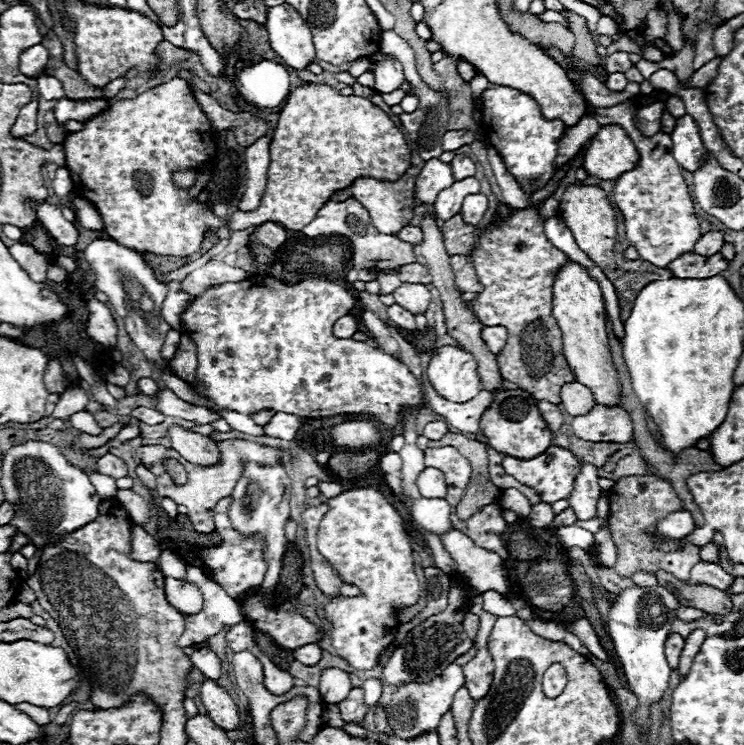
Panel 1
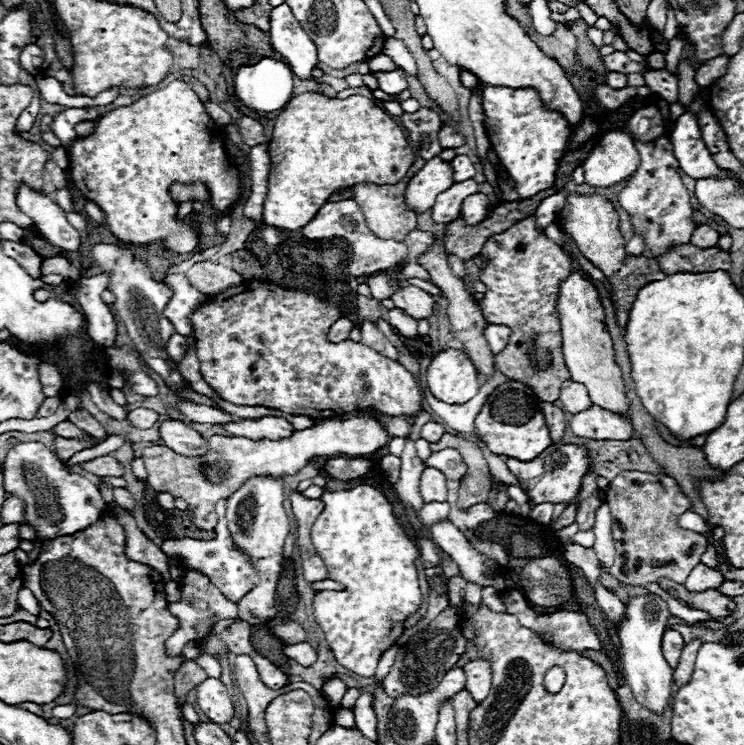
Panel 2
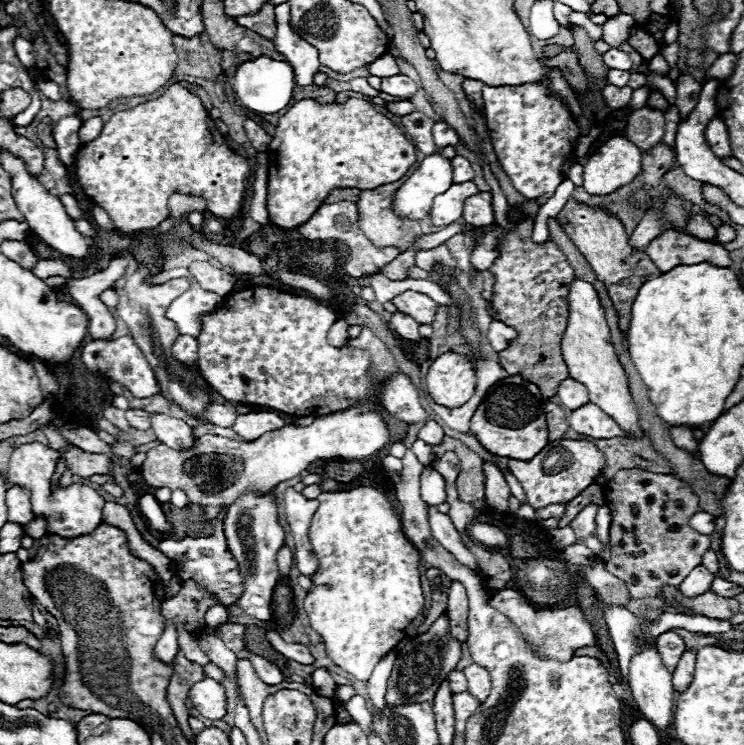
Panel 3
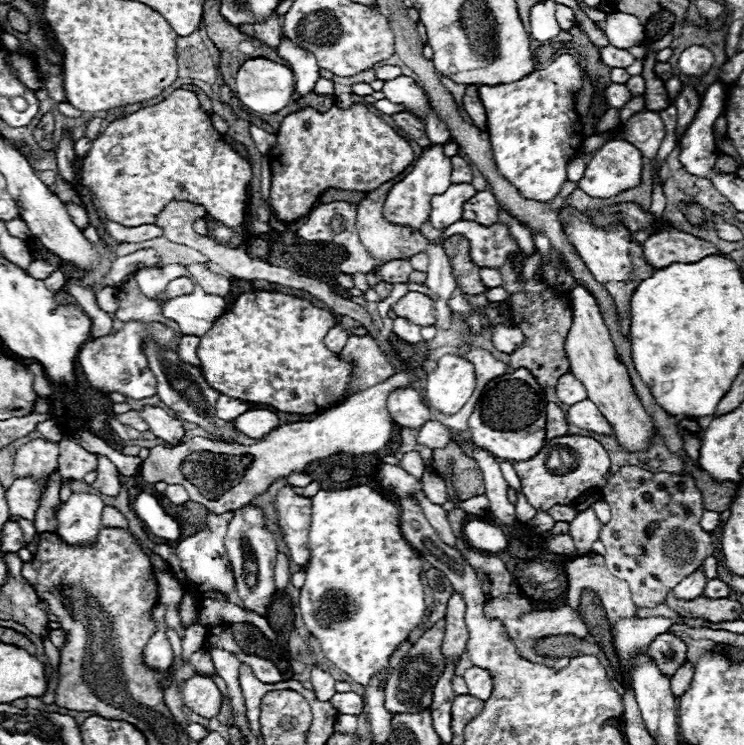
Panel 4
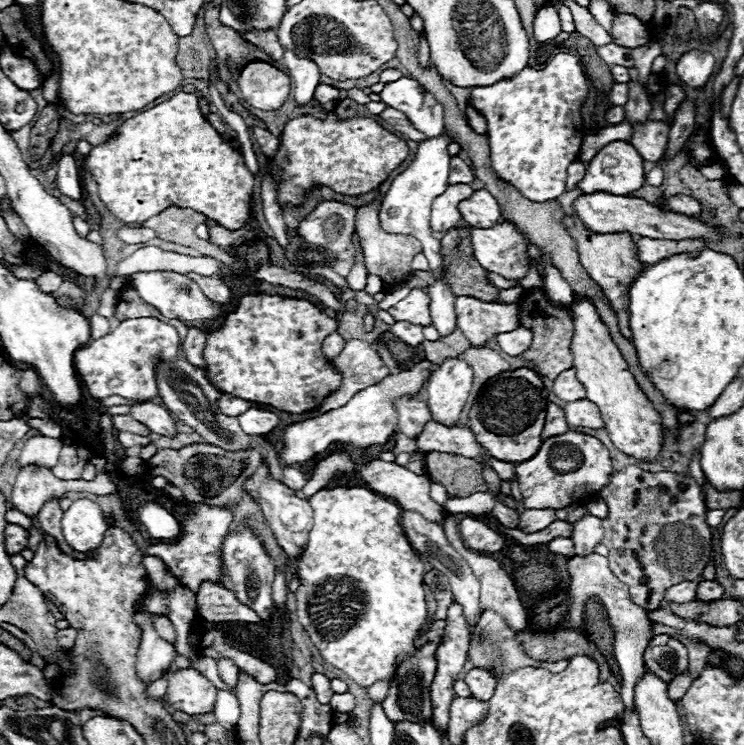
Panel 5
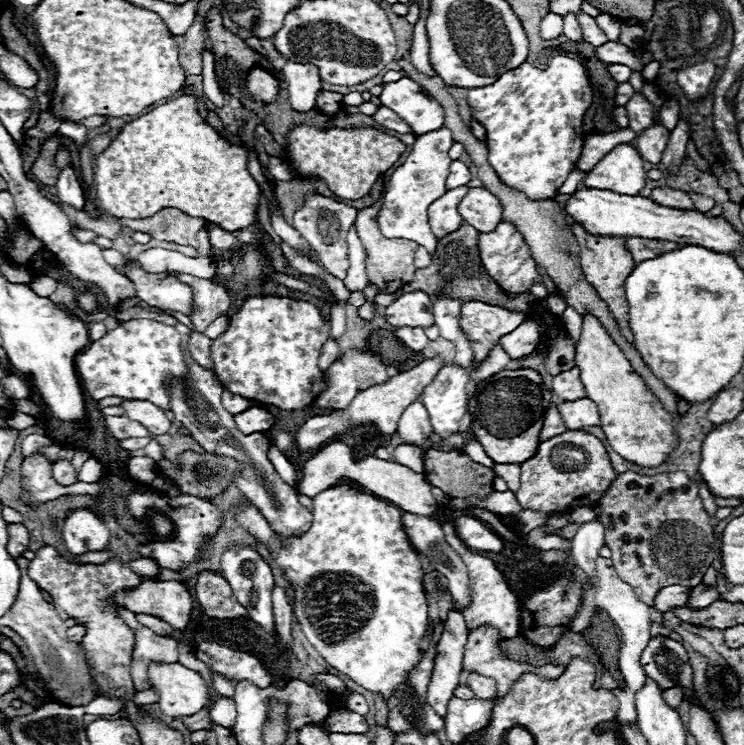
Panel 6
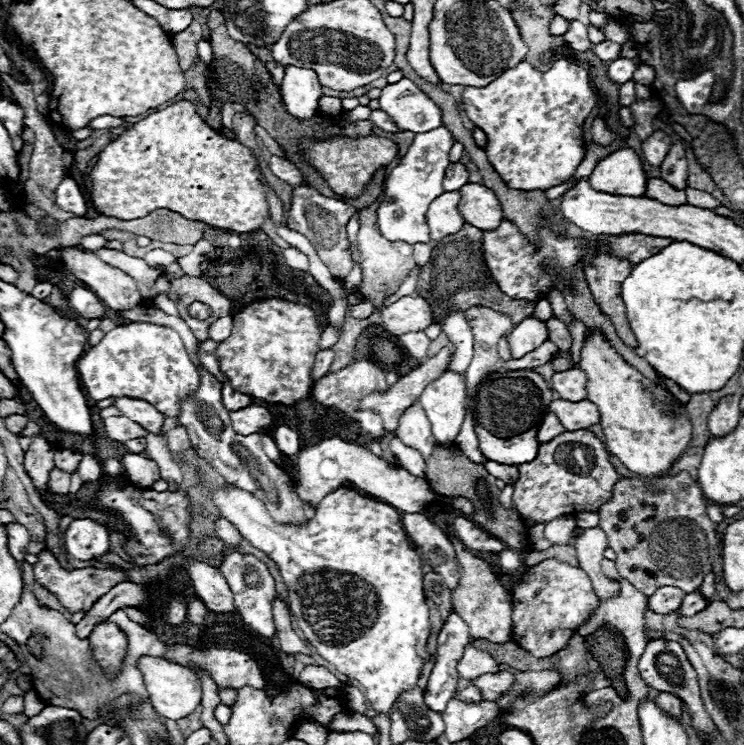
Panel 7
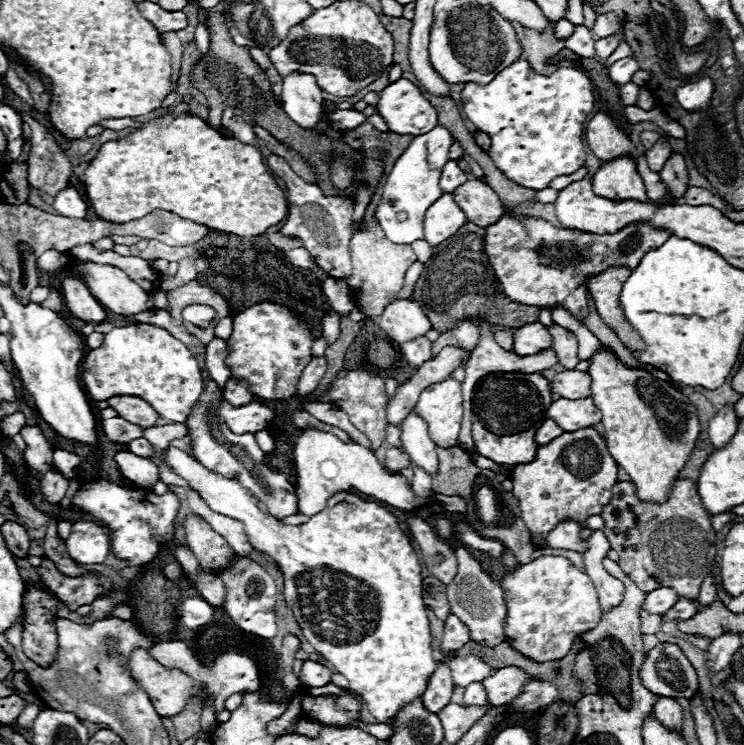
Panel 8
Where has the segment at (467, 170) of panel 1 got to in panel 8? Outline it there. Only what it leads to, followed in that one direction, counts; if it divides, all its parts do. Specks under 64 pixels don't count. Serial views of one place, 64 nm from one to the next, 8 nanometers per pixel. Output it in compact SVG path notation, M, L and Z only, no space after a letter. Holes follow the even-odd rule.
M450 160L444 164L442 176L440 176L440 188L444 192L456 190L456 186L462 186L466 180L468 180L468 174L458 166L456 160Z

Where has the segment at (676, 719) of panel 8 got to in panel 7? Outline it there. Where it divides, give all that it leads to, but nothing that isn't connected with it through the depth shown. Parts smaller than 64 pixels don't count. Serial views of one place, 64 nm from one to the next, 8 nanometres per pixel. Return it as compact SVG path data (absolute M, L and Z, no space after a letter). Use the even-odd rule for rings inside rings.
M658 692L658 694L656 694L656 702L658 702L658 706L660 706L666 714L670 714L670 716L674 716L674 718L680 718L680 714L682 714L682 700L680 700L676 694Z

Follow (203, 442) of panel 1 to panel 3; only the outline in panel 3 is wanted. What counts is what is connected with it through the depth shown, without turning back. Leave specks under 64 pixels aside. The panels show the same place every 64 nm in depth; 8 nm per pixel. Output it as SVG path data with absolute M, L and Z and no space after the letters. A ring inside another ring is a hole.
M150 414L150 422L158 440L172 450L188 450L196 442L192 428L184 420L170 418L164 414Z

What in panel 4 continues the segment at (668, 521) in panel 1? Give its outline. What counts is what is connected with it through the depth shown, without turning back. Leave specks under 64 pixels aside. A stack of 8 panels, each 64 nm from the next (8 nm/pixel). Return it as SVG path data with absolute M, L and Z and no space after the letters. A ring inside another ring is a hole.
M704 512L702 514L702 518L700 518L700 526L702 526L702 530L708 530L708 532L712 532L712 530L716 530L718 528L718 522L720 522L720 514L718 512Z

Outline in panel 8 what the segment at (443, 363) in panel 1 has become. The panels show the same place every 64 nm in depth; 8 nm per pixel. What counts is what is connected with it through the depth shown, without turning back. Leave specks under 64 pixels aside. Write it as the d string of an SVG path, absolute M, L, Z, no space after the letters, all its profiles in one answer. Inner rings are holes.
M450 376L428 386L420 394L416 412L426 420L428 434L438 446L456 446L462 422L462 382Z

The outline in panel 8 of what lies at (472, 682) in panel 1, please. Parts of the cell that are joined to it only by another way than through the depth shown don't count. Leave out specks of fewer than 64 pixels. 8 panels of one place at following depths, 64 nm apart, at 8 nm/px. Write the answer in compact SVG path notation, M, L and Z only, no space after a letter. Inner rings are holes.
M506 666L506 668L496 670L492 676L484 678L482 684L486 688L488 702L492 706L500 706L516 698L520 694L520 688L526 684L526 680L528 680L528 674L524 670Z

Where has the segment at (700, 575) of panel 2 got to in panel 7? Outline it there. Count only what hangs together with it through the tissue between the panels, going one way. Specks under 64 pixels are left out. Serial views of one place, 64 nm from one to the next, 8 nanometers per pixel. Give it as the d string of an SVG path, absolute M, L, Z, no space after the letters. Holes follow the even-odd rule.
M662 586L648 598L648 608L658 614L670 614L682 606L682 598L686 594L676 586Z

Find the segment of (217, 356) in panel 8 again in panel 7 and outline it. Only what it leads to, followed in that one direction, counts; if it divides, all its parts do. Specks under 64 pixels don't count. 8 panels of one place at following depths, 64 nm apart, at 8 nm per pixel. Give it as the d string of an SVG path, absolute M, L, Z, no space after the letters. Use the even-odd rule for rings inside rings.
M204 340L204 342L198 342L198 362L210 372L210 374L214 374L220 382L224 382L224 374L220 372L220 366L218 366L218 358L214 356L214 350L216 350L216 342L214 340Z

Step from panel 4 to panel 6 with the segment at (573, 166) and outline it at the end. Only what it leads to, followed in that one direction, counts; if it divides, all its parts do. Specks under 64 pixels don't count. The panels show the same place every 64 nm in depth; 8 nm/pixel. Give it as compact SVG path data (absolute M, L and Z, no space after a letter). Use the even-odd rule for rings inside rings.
M580 168L572 170L572 174L568 174L568 178L566 178L564 186L560 186L558 194L572 194L572 192L576 192L576 190L578 190L578 186L582 184L584 176L586 176L586 174L584 174Z

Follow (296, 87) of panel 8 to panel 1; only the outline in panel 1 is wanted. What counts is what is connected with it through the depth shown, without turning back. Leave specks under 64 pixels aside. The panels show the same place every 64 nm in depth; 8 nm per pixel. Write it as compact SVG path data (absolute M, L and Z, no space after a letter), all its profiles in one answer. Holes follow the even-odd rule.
M284 2L280 6L268 8L266 30L272 50L288 66L302 70L310 62L314 62L316 52L314 52L310 28L290 4Z

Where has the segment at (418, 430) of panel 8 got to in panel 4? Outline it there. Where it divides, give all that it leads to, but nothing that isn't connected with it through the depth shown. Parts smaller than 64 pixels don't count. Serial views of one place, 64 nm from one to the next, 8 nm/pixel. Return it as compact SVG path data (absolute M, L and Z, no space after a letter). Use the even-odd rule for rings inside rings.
M396 388L386 404L394 422L402 428L420 428L424 422L432 420L430 408L422 404L420 394L414 388Z

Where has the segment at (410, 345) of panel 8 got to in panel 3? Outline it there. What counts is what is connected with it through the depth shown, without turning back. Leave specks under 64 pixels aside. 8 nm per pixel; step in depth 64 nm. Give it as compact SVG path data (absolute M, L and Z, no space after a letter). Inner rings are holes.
M394 312L392 318L390 318L390 328L404 340L420 340L420 334L418 334L418 322L406 314L400 314L400 312Z

